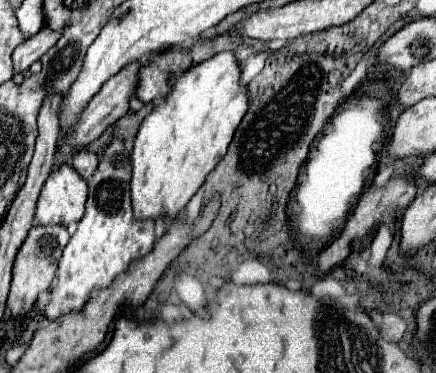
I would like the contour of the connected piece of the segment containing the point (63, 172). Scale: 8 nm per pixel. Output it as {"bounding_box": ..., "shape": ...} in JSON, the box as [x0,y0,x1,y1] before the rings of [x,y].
{"bounding_box":[37,164,87,224],"shape":[[[61,164],[47,178],[43,192],[37,202],[37,224],[63,224],[79,222],[85,214],[87,202],[87,182],[71,168],[71,164]]]}

